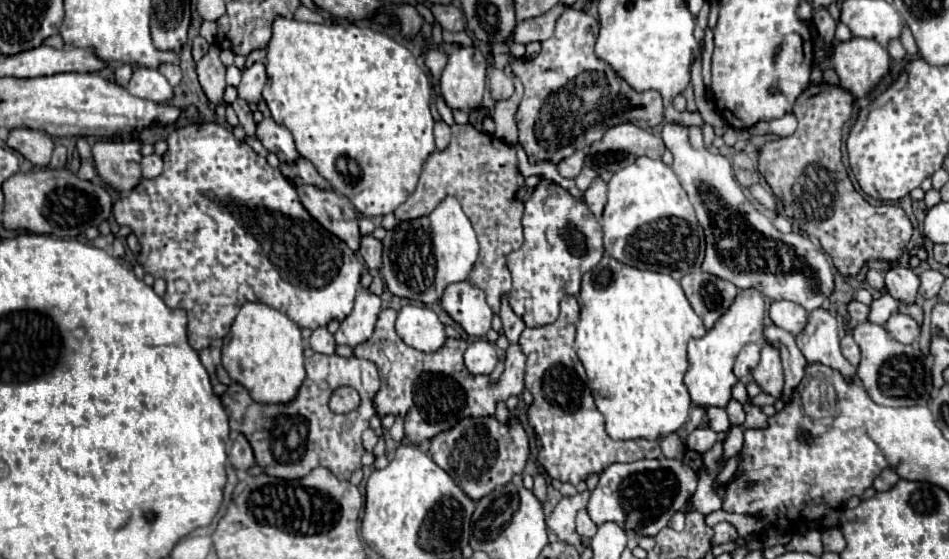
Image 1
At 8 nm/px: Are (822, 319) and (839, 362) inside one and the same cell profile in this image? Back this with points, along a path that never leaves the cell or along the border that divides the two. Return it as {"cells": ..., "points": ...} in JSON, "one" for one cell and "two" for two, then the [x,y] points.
{"cells":"one","points":[[831,323]]}

